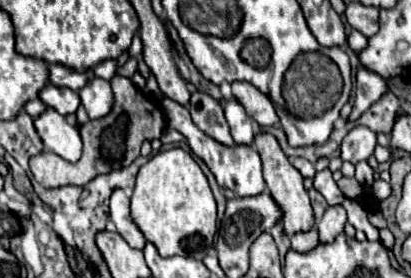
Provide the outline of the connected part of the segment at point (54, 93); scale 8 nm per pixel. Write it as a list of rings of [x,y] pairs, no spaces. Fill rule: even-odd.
[[[47,85],[43,87],[43,91],[39,91],[37,95],[45,105],[57,109],[61,115],[69,115],[69,113],[75,113],[81,99],[75,91],[71,89],[65,89],[65,87],[55,87],[55,85]]]

